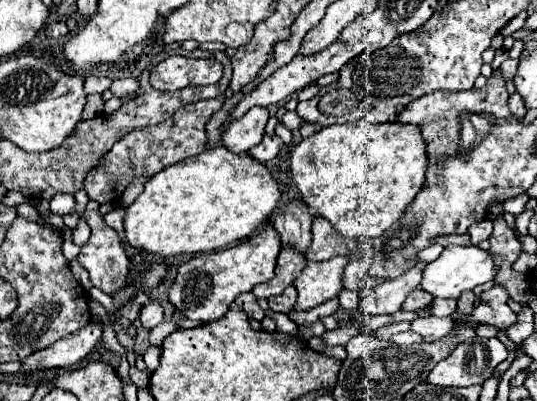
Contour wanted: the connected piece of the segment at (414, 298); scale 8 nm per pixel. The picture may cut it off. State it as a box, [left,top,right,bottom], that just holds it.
[403,289,433,311]

